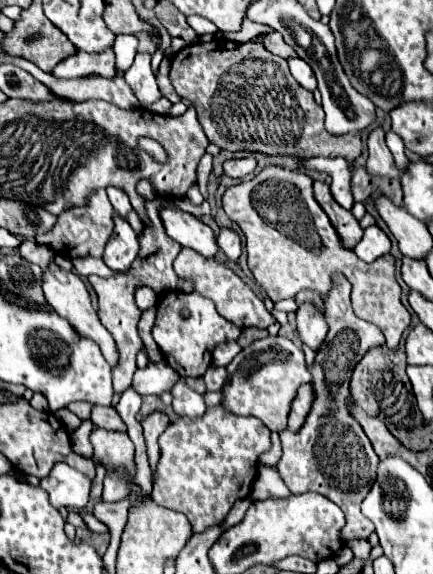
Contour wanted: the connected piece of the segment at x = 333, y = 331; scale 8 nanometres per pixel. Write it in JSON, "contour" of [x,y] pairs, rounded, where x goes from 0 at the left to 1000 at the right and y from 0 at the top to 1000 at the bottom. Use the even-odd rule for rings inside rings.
{"contour":[[[776,481],[776,502],[758,509],[748,530],[758,585],[748,592],[748,603],[730,617],[725,638],[716,641],[730,700],[711,721],[711,735],[702,735],[702,746],[693,753],[647,753],[656,791],[637,815],[674,861],[702,861],[716,854],[776,875],[799,899],[799,916],[785,923],[785,937],[794,944],[808,944],[822,937],[850,937],[864,927],[859,909],[831,892],[831,878],[855,857],[859,840],[868,840],[868,815],[878,801],[831,739],[804,721],[804,666],[818,638],[841,624],[841,617],[855,606],[887,603],[891,592],[882,578],[864,571],[864,564],[831,557],[813,544],[804,488]]]}

